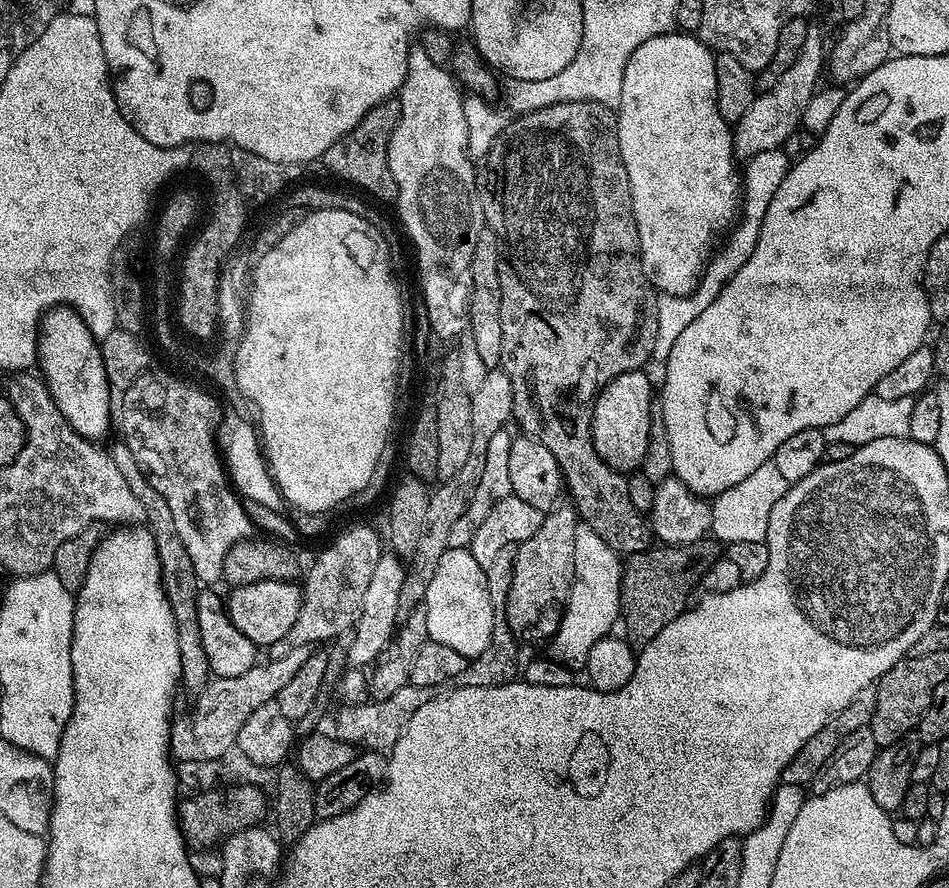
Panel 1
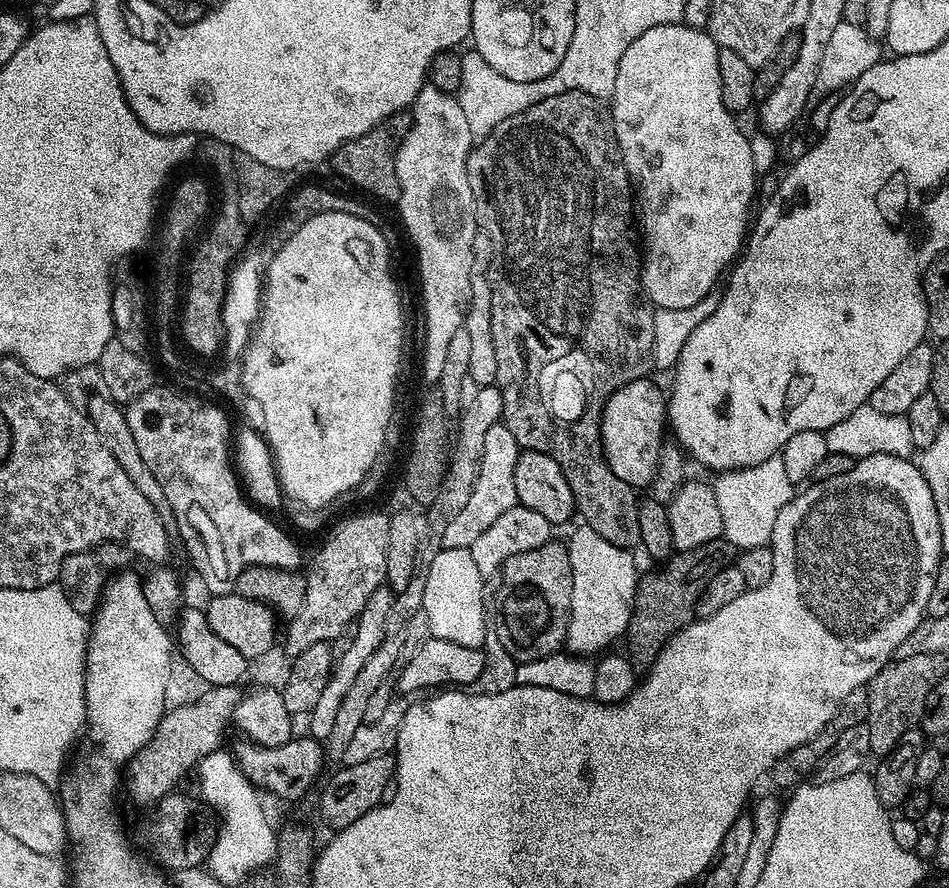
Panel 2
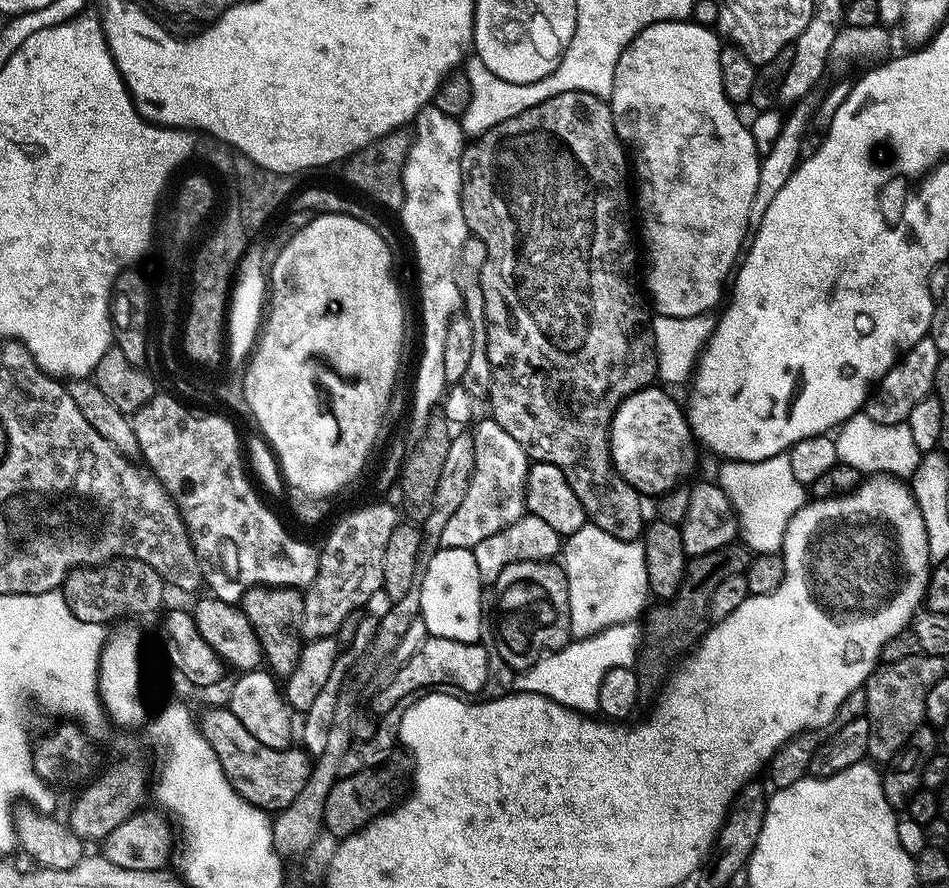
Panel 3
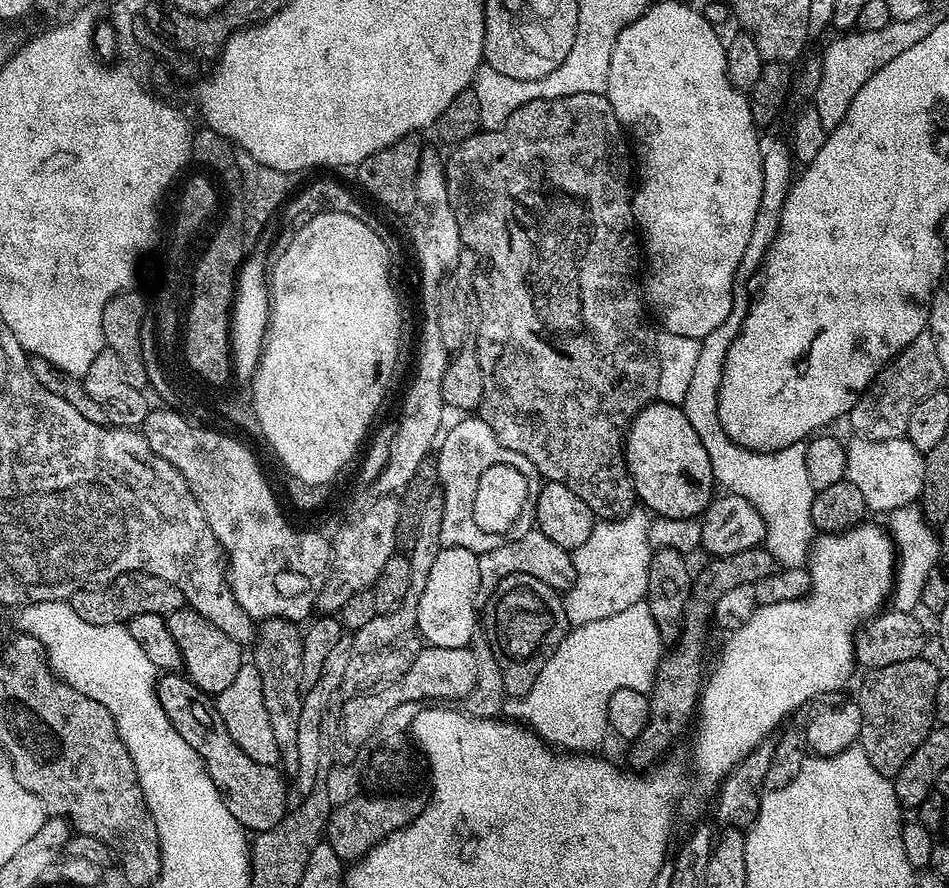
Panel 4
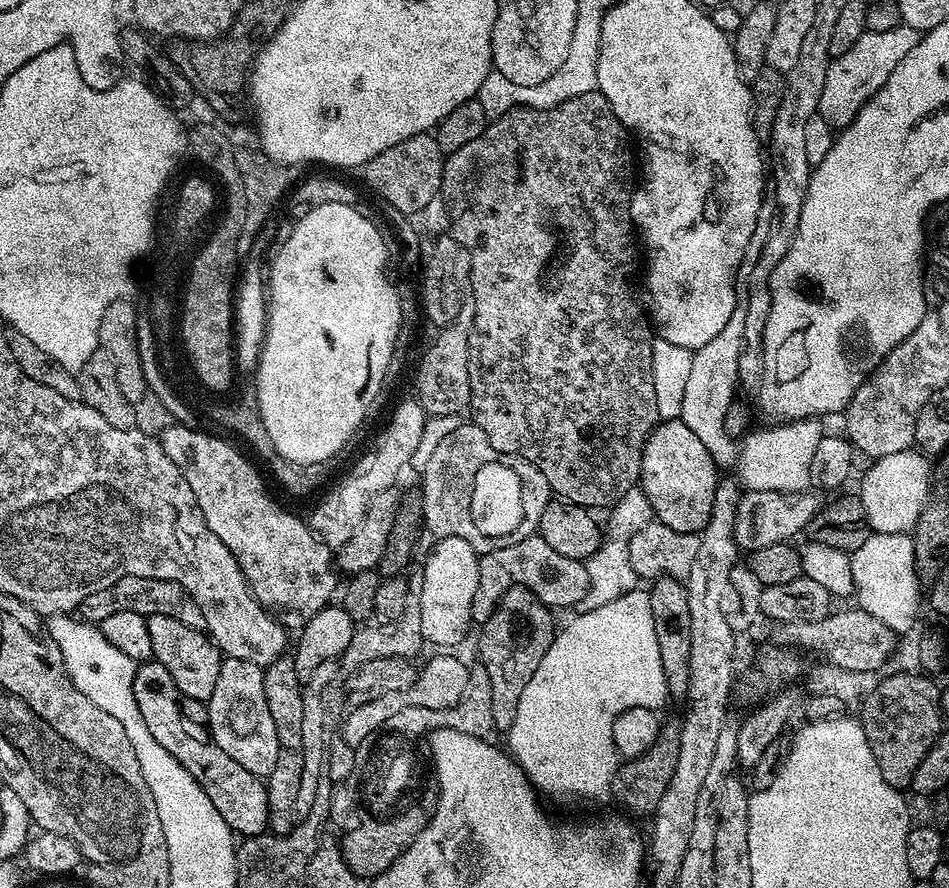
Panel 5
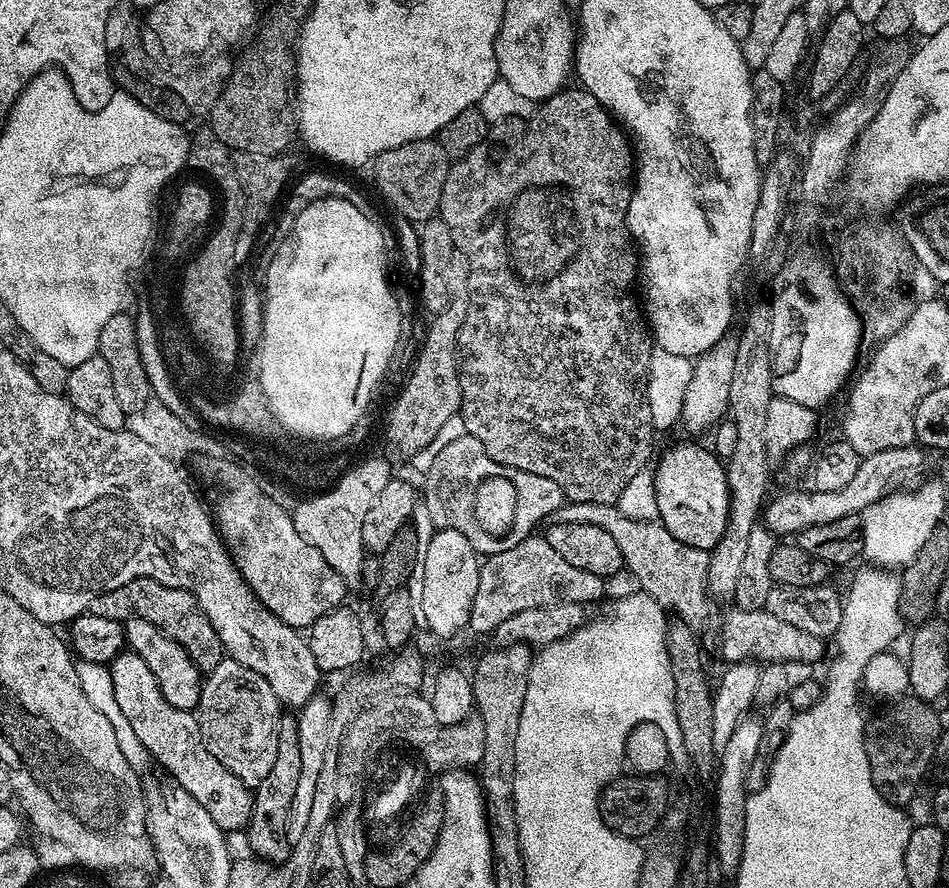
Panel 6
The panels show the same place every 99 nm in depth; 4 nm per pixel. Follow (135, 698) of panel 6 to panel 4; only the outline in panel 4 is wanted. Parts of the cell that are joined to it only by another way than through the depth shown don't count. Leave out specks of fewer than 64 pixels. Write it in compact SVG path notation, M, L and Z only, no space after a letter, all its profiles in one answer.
M172 670L157 679L156 703L164 711L165 718L171 722L175 732L198 753L230 814L234 814L236 821L245 830L252 834L265 832L283 818L290 808L290 784L284 781L285 773L279 767L254 762L250 754L240 749L234 738L230 738L209 693L196 688L179 671Z

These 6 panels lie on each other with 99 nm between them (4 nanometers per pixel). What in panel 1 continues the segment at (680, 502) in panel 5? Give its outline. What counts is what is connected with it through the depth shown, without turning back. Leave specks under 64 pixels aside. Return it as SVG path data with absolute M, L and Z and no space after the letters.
M647 371L618 374L605 388L596 393L590 408L594 450L606 466L615 472L631 474L643 465L650 434L650 402L654 397L652 380Z

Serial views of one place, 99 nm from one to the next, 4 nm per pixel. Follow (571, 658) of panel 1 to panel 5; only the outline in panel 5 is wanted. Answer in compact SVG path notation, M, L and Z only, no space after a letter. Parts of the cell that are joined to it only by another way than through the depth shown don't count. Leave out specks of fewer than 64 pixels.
M638 486L630 489L618 503L612 505L610 515L612 517L608 520L608 528L606 524L606 535L600 541L599 550L586 562L590 574L590 586L586 590L583 602L585 609L606 606L606 602L614 602L622 594L633 591L638 584L637 574L630 564L628 543L642 525L653 519L648 495Z

